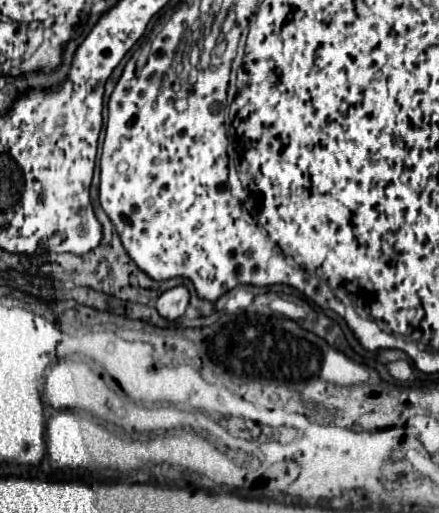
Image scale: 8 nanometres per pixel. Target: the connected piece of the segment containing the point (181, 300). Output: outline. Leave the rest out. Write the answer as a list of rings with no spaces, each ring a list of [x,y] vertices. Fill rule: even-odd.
[[[177,286],[171,288],[167,292],[163,292],[157,300],[157,310],[163,318],[167,320],[177,320],[185,314],[185,308],[189,304],[189,292],[185,286]]]

